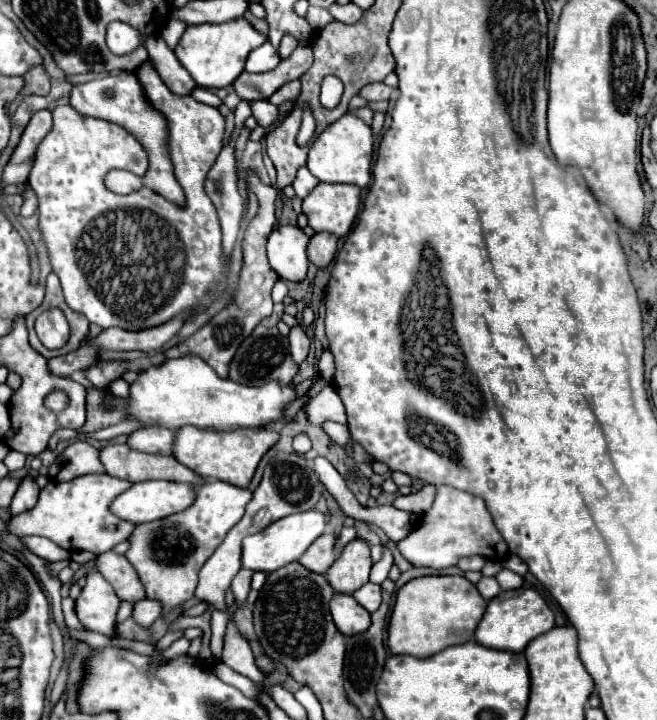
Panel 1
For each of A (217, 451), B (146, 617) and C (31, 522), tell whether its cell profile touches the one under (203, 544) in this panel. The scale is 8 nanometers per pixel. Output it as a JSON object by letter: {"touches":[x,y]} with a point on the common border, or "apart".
{"A":{"touches":[227,482]},"B":{"touches":[159,601]},"C":{"touches":[132,533]}}

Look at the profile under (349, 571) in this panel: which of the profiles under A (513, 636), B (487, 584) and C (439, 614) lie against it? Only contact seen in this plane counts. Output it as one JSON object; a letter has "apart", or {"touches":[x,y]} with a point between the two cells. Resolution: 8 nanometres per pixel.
{"A":"apart","B":"apart","C":"apart"}

